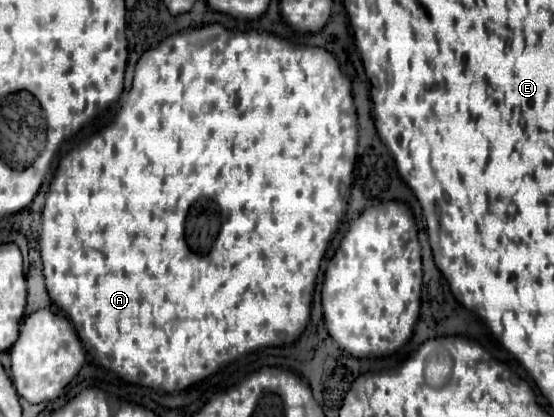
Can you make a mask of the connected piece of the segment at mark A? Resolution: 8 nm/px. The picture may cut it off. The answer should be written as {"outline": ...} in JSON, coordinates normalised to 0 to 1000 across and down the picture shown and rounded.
{"outline":[[[375,58],[307,82],[289,110],[264,120],[245,153],[238,216],[209,283],[108,384],[76,504],[72,614],[83,691],[94,724],[130,767],[152,830],[159,825],[159,844],[227,916],[325,940],[437,849],[473,830],[531,820],[556,777],[567,671],[581,614],[628,504],[646,345],[643,288],[632,197],[621,187],[603,129],[585,115],[534,115],[520,96],[484,77],[430,77],[401,58]]]}

